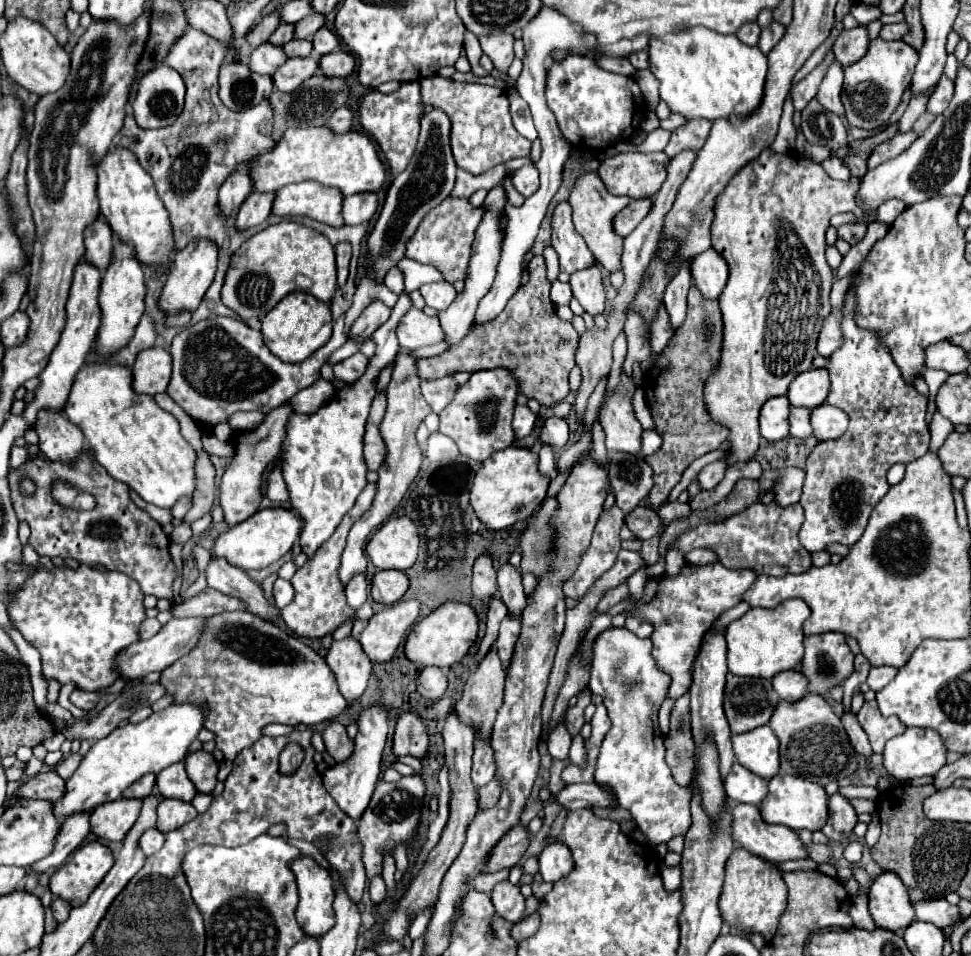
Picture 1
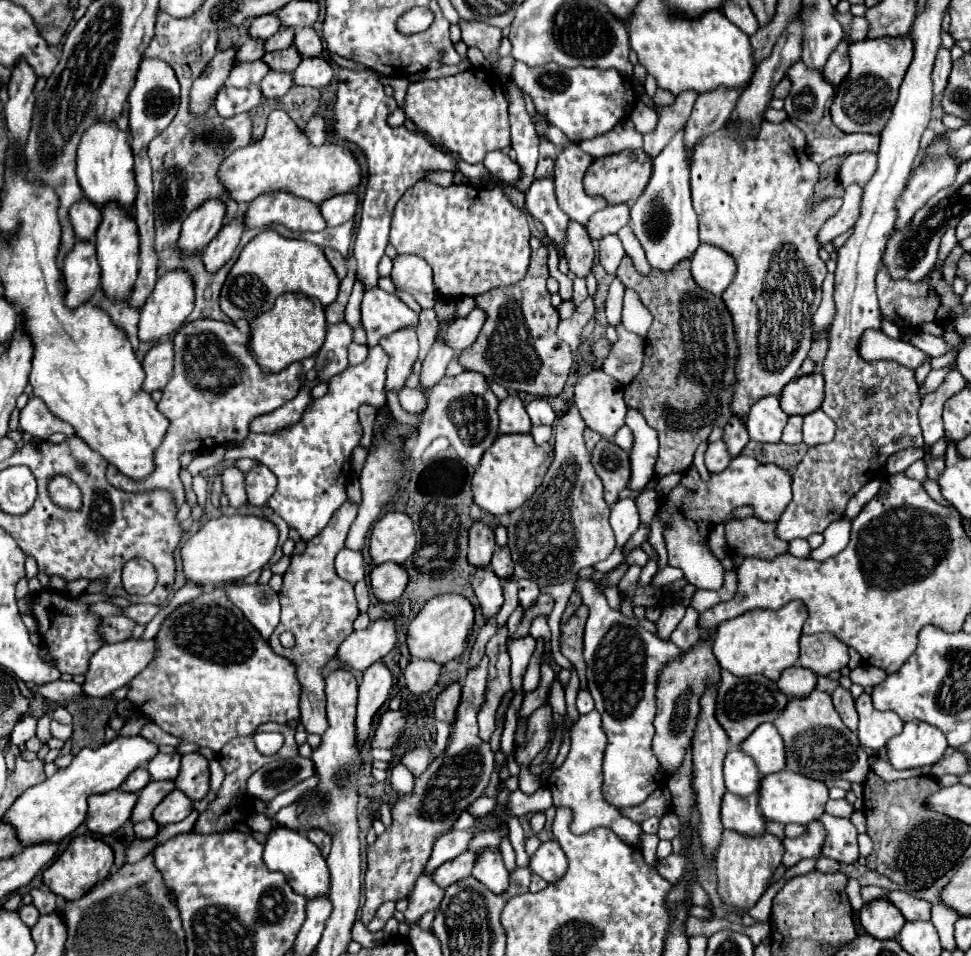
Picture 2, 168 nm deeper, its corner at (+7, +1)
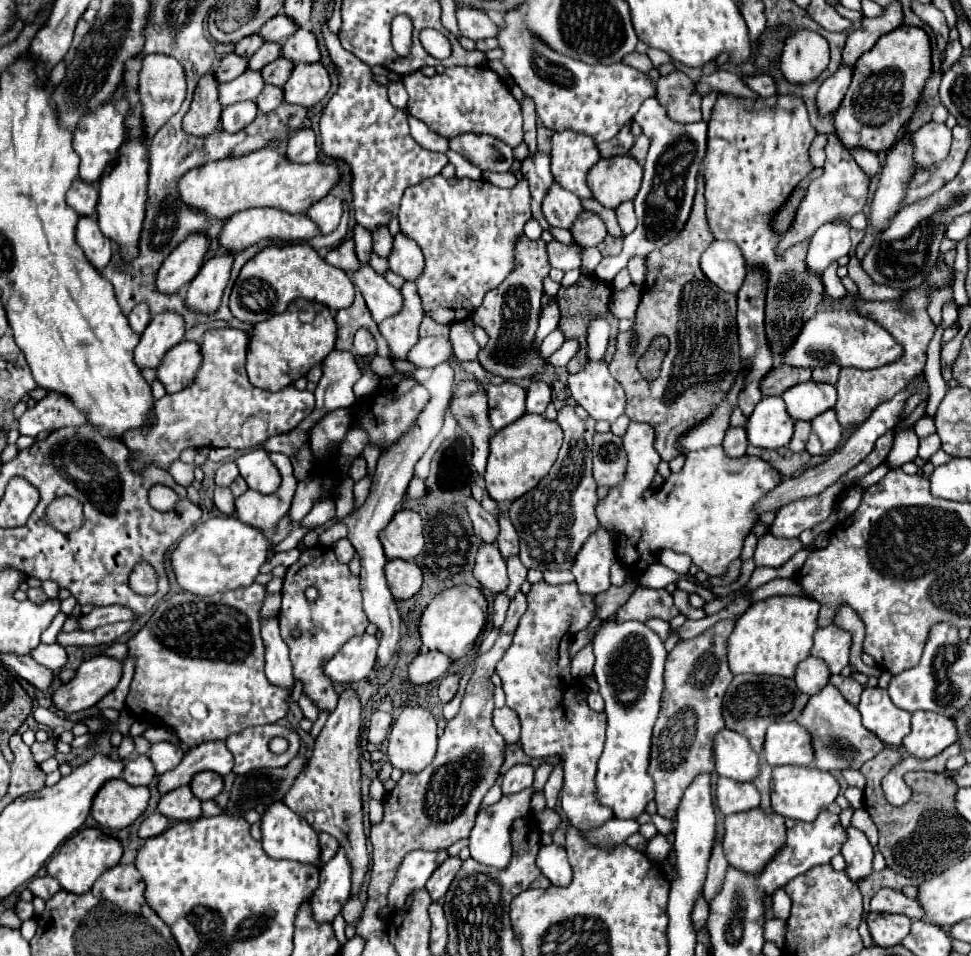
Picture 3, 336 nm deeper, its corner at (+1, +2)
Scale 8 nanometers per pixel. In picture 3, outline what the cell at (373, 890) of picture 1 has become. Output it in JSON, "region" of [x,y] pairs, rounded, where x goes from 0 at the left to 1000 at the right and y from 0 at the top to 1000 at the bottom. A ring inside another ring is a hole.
{"region":[[[381,832],[379,833],[380,839],[380,857],[383,862],[389,862],[394,856],[394,844],[387,837],[385,837]]]}

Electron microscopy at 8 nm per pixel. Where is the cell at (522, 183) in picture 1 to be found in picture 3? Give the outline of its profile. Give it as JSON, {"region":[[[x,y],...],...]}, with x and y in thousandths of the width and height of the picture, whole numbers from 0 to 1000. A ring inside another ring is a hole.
{"region":[[[480,138],[461,144],[461,155],[476,161],[498,180],[523,180],[529,169],[529,159],[523,151],[509,142]]]}

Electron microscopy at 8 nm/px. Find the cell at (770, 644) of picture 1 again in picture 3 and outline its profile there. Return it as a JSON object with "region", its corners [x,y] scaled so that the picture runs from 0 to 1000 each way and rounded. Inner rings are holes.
{"region":[[[797,623],[777,630],[758,651],[750,667],[752,703],[761,705],[818,707],[822,692],[834,686],[836,665],[842,659],[844,632],[826,623]]]}

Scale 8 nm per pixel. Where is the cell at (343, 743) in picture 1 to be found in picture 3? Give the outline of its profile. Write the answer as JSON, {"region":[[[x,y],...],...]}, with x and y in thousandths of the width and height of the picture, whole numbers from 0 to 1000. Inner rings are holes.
{"region":[[[336,571],[317,573],[309,579],[307,588],[295,596],[292,615],[290,615],[290,636],[288,636],[288,665],[299,678],[299,692],[303,697],[303,709],[311,711],[313,724],[325,734],[330,743],[342,745],[348,734],[348,726],[344,718],[334,707],[334,695],[340,690],[356,669],[365,665],[373,665],[379,646],[373,638],[373,621],[369,615],[369,603],[365,603],[356,590],[348,588],[344,577]],[[317,613],[325,613],[330,626],[325,630],[317,630],[313,626],[313,617]],[[307,657],[311,661],[309,667],[301,667],[299,659]]]}

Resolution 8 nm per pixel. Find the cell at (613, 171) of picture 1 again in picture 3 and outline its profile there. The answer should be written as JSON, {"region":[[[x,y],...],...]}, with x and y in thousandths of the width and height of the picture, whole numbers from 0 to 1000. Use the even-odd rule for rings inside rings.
{"region":[[[649,163],[620,165],[606,180],[610,205],[624,218],[636,218],[645,209],[653,209],[661,190],[661,172]]]}

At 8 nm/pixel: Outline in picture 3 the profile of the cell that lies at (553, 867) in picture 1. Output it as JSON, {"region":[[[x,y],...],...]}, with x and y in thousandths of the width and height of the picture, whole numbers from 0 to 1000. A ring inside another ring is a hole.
{"region":[[[558,885],[552,904],[558,910],[558,914],[568,923],[568,927],[585,927],[589,923],[589,906],[579,885]]]}

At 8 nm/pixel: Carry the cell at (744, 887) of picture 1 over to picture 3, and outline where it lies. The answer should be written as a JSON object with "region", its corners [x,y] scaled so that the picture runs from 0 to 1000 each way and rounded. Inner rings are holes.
{"region":[[[783,843],[774,845],[772,849],[762,849],[762,851],[756,851],[756,854],[748,854],[746,866],[748,866],[746,893],[748,893],[750,904],[756,904],[756,908],[762,908],[770,914],[783,912],[797,897],[797,893],[805,887],[805,883],[809,881],[807,856],[801,854],[799,849],[789,851]]]}

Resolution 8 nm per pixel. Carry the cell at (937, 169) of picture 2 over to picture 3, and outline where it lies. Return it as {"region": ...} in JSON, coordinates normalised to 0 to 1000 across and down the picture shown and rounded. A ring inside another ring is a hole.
{"region":[[[954,128],[939,138],[937,149],[941,153],[941,167],[947,172],[947,176],[956,176],[964,167],[972,167],[976,163],[980,136],[976,136],[974,130]]]}

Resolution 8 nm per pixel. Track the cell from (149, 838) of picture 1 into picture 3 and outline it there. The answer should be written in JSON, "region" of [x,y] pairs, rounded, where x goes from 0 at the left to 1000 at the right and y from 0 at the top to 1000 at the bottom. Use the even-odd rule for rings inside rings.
{"region":[[[159,849],[159,851],[154,851],[154,854],[150,854],[146,858],[144,868],[142,868],[142,874],[150,879],[150,877],[157,877],[157,874],[167,872],[171,866],[173,866],[173,856],[167,854],[165,849]]]}

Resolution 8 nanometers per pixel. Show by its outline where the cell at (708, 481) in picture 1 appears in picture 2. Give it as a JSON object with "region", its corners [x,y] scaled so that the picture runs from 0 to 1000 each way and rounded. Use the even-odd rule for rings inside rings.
{"region":[[[737,461],[737,463],[729,465],[729,470],[727,470],[727,488],[729,488],[731,495],[742,495],[742,493],[746,493],[752,482],[754,482],[754,480],[752,480],[752,476],[750,476],[750,472],[748,472],[746,461]]]}

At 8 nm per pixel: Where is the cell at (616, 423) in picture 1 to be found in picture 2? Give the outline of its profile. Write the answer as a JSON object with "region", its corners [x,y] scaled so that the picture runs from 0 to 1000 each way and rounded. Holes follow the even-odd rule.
{"region":[[[610,388],[595,396],[591,405],[591,422],[597,428],[604,445],[618,453],[622,459],[630,459],[634,449],[643,445],[643,407],[622,388]]]}

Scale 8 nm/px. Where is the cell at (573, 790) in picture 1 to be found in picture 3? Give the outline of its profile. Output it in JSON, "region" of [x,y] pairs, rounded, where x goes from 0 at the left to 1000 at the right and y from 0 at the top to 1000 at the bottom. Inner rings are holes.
{"region":[[[426,889],[414,897],[414,904],[410,906],[410,912],[402,925],[400,931],[400,950],[412,952],[418,937],[424,931],[437,929],[439,921],[445,916],[445,912],[459,900],[457,889],[439,891],[439,889]]]}

